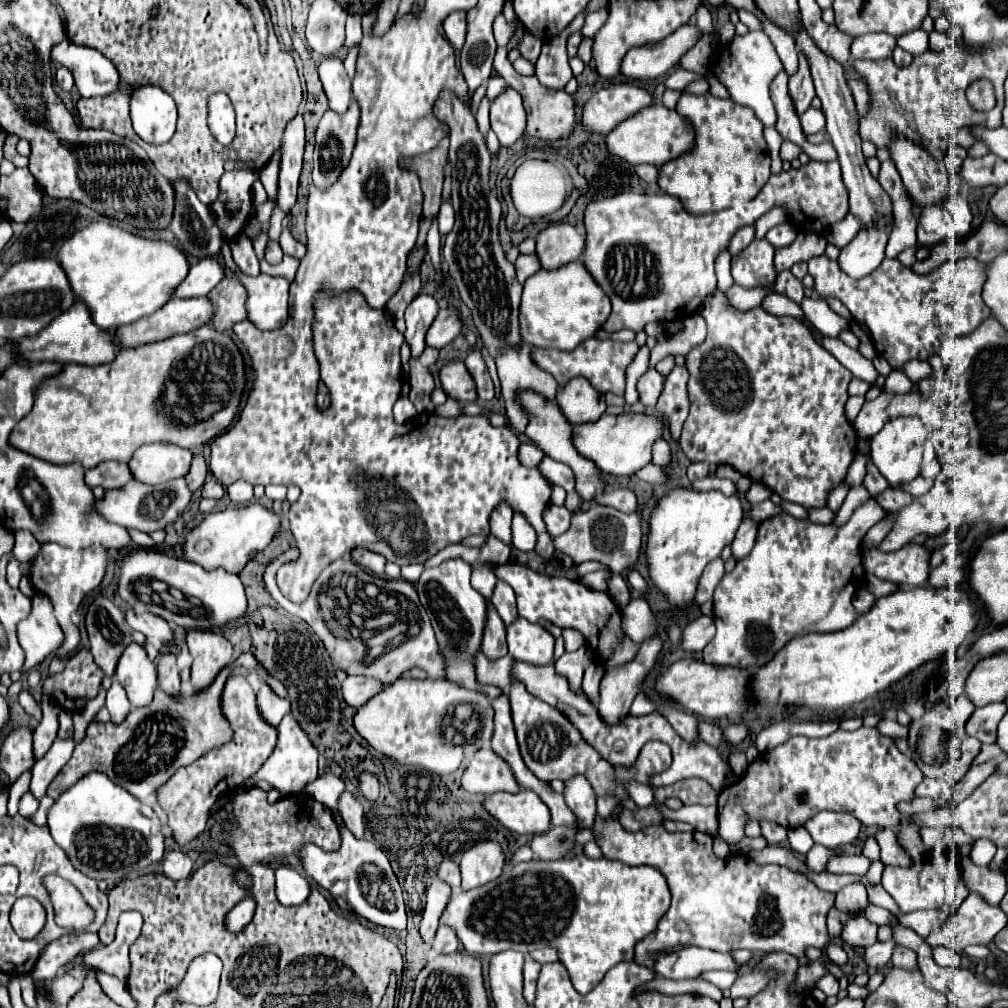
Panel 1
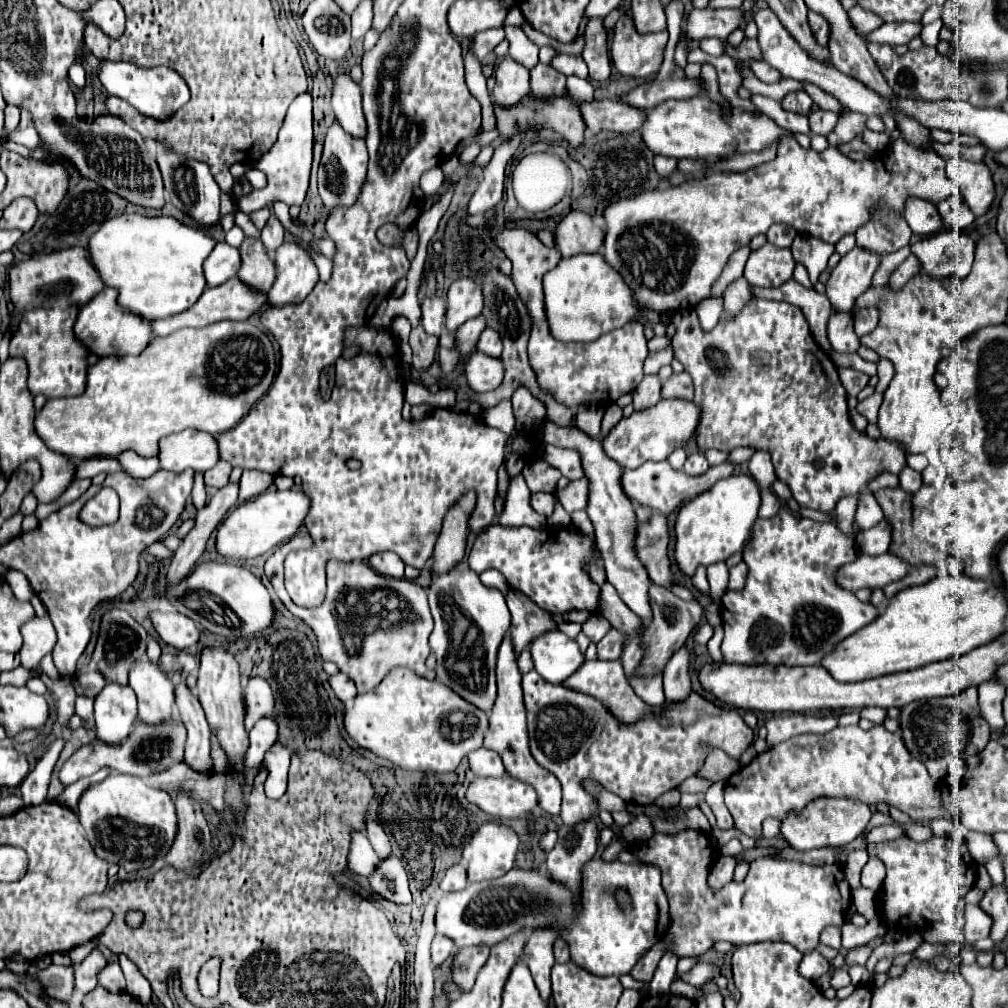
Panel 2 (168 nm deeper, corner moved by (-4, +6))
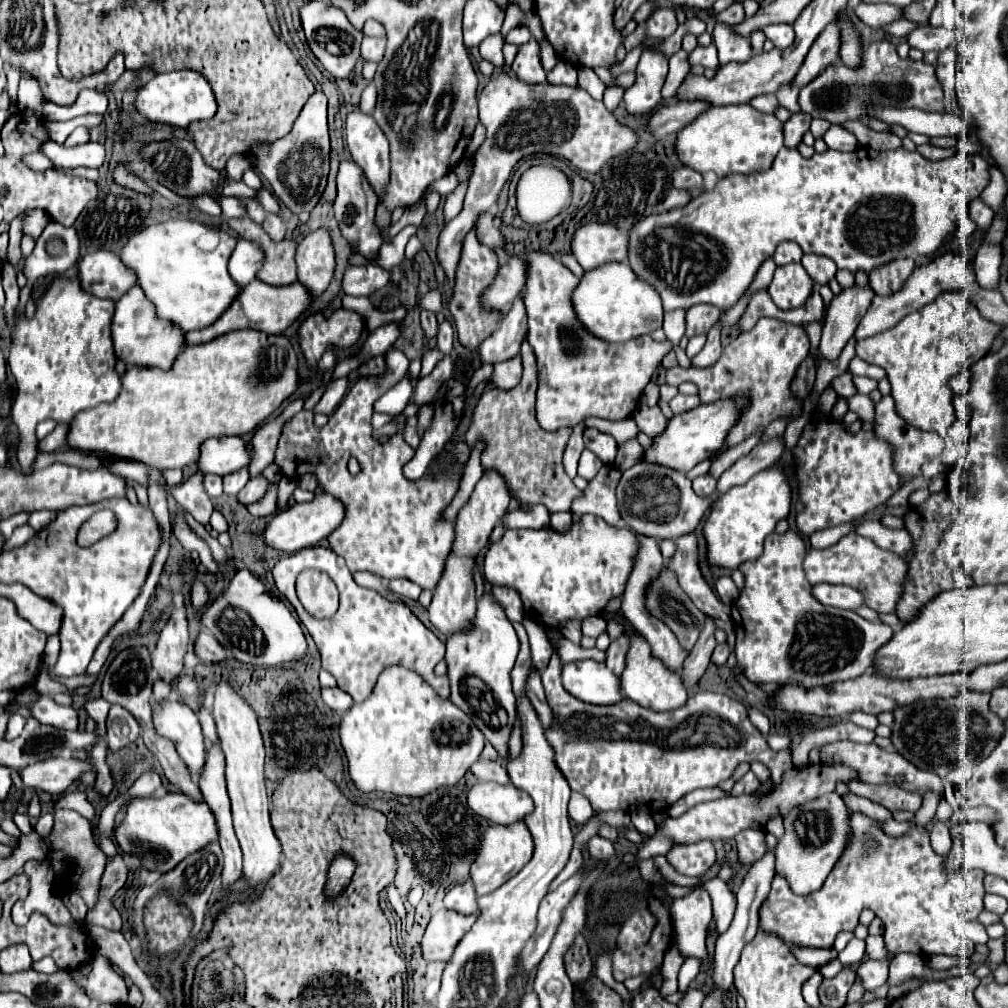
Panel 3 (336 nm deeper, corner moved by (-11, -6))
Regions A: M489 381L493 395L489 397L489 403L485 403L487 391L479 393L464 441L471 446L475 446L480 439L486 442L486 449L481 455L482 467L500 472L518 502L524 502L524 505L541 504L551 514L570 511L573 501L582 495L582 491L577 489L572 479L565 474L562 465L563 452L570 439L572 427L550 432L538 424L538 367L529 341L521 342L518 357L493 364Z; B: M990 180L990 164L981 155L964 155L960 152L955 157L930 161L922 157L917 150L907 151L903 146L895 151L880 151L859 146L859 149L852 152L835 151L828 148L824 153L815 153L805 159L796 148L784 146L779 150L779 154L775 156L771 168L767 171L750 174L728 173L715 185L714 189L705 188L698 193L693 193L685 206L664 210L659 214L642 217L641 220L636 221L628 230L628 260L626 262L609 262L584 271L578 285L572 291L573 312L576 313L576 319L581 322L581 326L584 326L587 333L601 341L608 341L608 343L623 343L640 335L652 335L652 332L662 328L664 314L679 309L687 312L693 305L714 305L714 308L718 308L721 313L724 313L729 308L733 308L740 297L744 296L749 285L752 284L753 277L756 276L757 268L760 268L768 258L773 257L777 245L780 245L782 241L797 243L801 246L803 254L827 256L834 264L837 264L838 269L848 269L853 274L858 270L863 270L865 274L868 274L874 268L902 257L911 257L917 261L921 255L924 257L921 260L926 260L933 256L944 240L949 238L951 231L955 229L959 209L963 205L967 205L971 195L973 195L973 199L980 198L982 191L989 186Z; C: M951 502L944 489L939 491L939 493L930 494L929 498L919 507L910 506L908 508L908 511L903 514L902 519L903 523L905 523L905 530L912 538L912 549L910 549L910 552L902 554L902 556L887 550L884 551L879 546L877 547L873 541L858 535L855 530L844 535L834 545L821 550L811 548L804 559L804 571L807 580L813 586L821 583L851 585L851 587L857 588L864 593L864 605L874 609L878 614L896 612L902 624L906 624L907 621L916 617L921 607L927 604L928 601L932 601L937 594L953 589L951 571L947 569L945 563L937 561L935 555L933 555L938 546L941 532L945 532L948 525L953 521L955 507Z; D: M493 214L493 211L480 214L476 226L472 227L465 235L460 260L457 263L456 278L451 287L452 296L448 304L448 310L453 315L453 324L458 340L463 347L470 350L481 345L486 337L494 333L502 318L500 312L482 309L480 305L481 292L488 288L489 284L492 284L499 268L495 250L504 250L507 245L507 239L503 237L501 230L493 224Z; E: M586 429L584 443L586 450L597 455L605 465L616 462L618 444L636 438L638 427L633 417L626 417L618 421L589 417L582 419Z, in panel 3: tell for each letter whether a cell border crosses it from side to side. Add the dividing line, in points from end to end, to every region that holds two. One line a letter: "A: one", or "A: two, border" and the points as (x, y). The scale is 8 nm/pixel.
A: two, border (519, 355), (522, 371), (516, 385), (507, 390), (493, 389)
B: two, border (627, 261), (627, 264), (636, 276), (649, 284), (659, 296), (664, 313)
C: two, border (903, 556), (907, 572), (901, 582), (901, 592), (895, 604), (896, 611)
D: two, border (476, 226), (477, 239), (494, 250)
E: two, border (586, 428), (594, 427), (610, 434), (617, 444)

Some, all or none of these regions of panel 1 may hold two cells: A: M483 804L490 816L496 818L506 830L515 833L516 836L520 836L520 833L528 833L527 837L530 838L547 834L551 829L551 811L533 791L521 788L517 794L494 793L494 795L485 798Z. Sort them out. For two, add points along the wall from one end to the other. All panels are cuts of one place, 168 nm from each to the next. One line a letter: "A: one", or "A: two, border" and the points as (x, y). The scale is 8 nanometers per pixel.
A: one

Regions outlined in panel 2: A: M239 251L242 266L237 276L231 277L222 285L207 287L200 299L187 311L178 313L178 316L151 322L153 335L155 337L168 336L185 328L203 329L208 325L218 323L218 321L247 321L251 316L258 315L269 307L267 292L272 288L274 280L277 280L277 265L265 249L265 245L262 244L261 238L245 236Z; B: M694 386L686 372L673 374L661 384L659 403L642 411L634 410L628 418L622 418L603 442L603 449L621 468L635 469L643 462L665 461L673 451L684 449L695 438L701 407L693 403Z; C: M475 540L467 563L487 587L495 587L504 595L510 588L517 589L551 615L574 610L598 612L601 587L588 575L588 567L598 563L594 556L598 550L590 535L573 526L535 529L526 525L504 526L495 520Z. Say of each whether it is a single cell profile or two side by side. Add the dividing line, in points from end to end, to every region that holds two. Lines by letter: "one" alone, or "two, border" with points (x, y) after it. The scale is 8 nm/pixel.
A: two, border (236, 276), (254, 288), (266, 292)
B: two, border (661, 398), (677, 398), (692, 400)
C: two, border (479, 574), (487, 568), (495, 568), (510, 587)

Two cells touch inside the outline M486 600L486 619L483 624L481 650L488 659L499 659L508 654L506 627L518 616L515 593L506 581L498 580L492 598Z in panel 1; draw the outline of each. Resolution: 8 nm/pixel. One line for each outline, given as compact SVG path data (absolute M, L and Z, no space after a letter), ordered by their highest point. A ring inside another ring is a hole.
M506 581L496 582L491 601L504 624L510 624L513 619L519 617L514 590Z
M491 598L486 600L486 619L483 624L481 650L488 659L499 659L508 654L506 644L506 627L498 612L496 612Z

